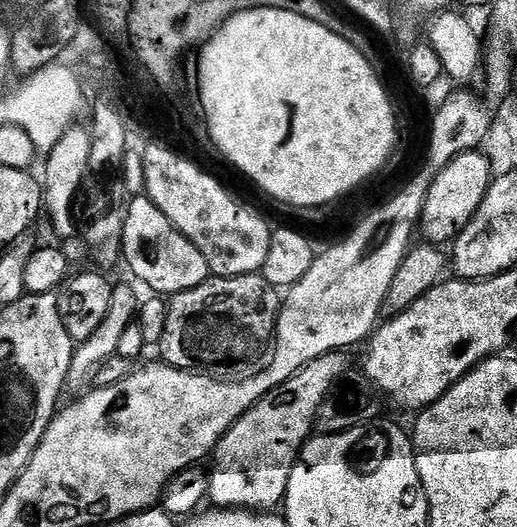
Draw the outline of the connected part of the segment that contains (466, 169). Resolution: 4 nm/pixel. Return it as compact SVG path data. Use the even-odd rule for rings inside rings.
M479 150L463 152L456 159L450 160L434 181L425 199L425 207L422 209L418 226L419 234L424 234L428 238L425 240L432 245L451 244L482 205L493 177L487 157Z

